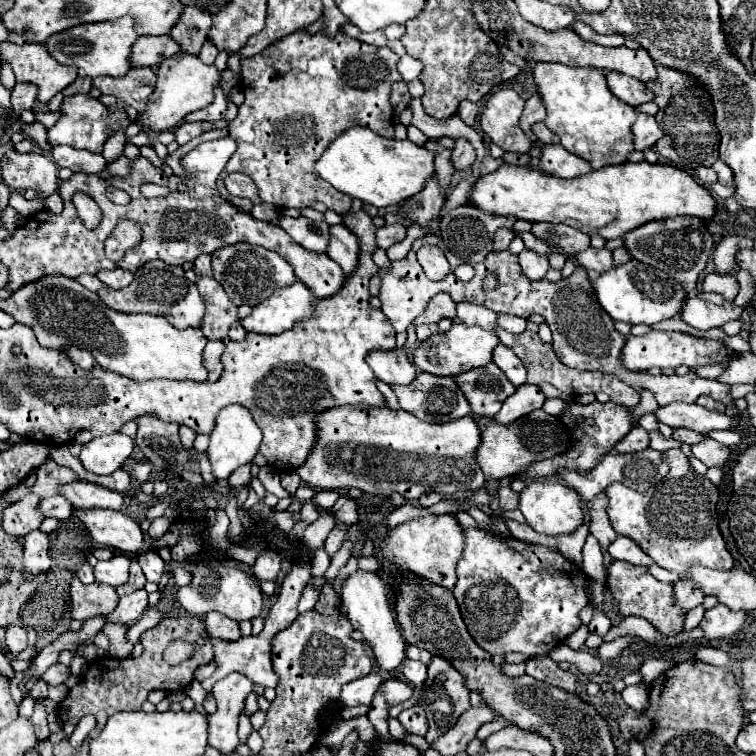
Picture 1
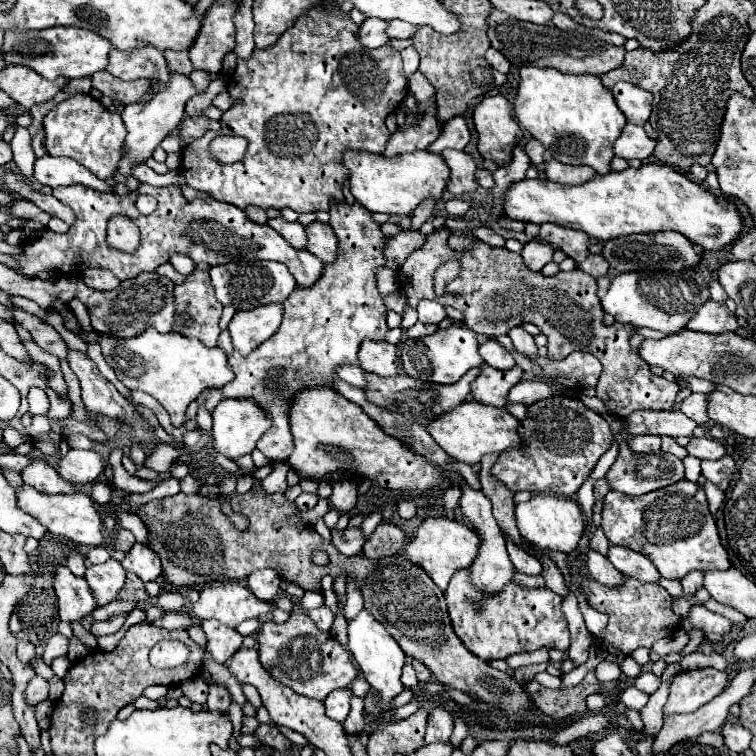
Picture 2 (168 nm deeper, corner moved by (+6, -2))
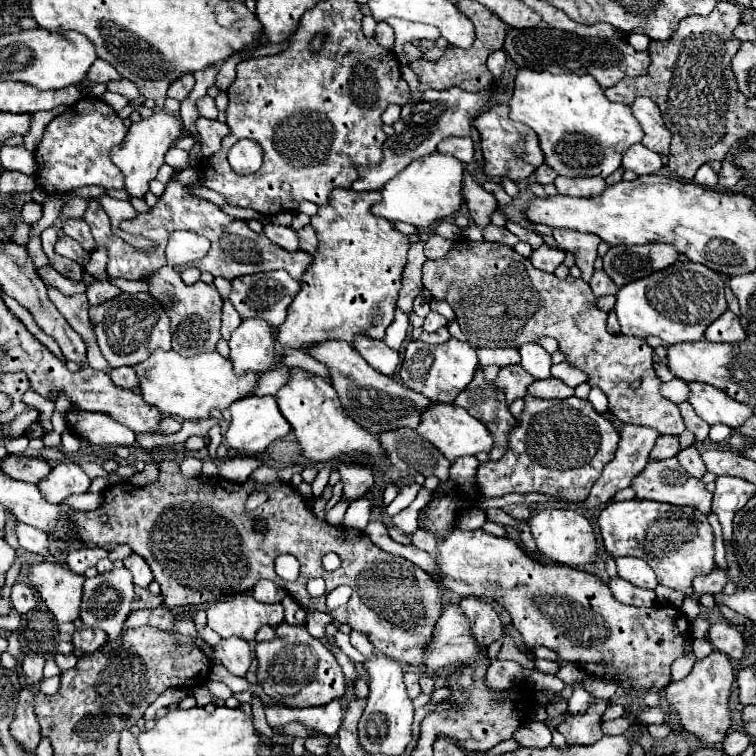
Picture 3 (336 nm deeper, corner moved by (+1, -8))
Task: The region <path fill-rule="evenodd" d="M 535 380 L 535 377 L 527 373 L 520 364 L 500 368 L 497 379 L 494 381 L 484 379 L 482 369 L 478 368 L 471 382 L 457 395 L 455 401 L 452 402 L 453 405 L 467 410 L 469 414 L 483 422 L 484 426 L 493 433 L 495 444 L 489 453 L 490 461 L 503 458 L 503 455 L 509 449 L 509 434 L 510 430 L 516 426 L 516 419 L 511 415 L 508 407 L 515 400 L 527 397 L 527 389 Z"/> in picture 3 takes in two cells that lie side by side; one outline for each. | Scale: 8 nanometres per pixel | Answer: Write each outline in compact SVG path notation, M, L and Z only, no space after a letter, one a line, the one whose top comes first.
M516 364L500 368L494 382L499 390L504 392L509 407L515 400L527 397L527 389L535 380L535 377L527 373L523 366Z
M478 368L474 378L452 403L467 410L493 433L495 444L489 453L490 461L503 458L509 449L509 434L516 426L516 419L509 412L504 392L495 382L484 379L482 369Z

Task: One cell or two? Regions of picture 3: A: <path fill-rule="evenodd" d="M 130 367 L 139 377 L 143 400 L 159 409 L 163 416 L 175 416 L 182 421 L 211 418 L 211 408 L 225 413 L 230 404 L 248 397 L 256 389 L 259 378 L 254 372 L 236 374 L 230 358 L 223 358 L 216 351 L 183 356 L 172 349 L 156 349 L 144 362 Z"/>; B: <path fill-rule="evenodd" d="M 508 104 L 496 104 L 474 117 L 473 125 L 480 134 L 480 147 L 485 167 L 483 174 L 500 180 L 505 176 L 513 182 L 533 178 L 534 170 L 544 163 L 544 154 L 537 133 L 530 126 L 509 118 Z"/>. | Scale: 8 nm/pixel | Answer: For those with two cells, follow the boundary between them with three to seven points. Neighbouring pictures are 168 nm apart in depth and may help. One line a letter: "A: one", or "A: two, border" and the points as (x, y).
A: one
B: one

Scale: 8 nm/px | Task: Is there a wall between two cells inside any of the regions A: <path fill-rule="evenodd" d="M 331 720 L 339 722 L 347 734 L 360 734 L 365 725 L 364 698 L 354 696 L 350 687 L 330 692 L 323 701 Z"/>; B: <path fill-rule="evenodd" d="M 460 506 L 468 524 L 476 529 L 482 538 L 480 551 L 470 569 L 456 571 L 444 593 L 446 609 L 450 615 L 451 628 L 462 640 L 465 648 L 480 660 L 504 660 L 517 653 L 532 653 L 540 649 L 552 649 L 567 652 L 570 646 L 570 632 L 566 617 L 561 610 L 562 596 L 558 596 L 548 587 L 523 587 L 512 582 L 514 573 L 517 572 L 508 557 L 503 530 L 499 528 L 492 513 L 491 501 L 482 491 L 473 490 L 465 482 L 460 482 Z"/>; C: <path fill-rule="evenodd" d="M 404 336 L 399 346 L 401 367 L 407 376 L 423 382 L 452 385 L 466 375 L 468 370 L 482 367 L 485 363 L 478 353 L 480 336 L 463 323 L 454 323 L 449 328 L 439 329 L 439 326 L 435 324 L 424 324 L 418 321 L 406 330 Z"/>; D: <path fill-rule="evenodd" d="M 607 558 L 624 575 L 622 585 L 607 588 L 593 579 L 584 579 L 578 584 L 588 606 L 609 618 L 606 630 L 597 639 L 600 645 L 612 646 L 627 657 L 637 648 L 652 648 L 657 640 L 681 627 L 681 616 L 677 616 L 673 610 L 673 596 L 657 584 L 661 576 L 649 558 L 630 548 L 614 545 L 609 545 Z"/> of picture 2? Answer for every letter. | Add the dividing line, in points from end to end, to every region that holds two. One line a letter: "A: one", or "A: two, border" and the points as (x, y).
A: two, border (352, 694), (349, 699), (349, 709), (342, 724)
B: two, border (470, 569), (470, 581), (480, 590), (490, 594), (496, 594), (511, 581)
C: two, border (438, 328), (434, 333), (425, 336), (405, 338)
D: two, border (625, 577), (628, 575), (642, 582), (656, 583)

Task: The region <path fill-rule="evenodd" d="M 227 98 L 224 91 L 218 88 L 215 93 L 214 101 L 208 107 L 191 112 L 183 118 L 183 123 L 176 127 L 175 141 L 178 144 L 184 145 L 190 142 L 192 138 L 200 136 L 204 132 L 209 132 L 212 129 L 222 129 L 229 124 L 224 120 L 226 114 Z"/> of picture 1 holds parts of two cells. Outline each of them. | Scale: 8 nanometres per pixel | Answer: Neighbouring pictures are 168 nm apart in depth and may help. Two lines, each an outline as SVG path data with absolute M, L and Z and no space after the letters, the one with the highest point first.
M218 88L215 93L214 101L209 104L208 107L198 110L197 112L191 112L183 118L183 122L219 122L224 119L226 114L227 98L224 95L224 91Z
M224 119L219 120L219 122L183 122L174 130L176 135L175 141L178 142L178 144L184 145L190 142L192 138L196 138L196 136L200 136L200 134L204 132L209 132L212 129L222 129L228 124L229 122Z

